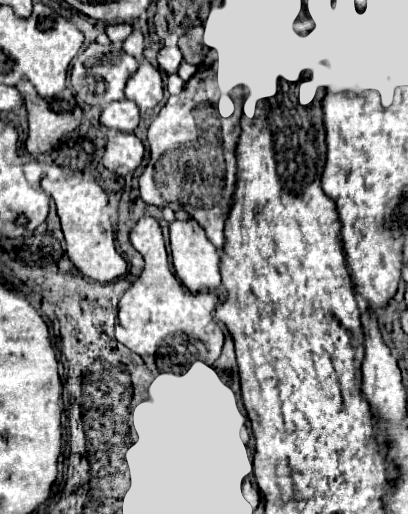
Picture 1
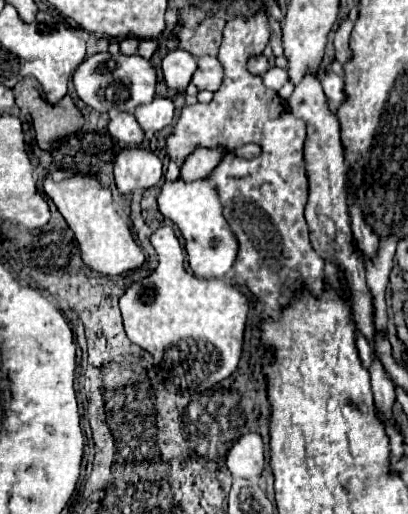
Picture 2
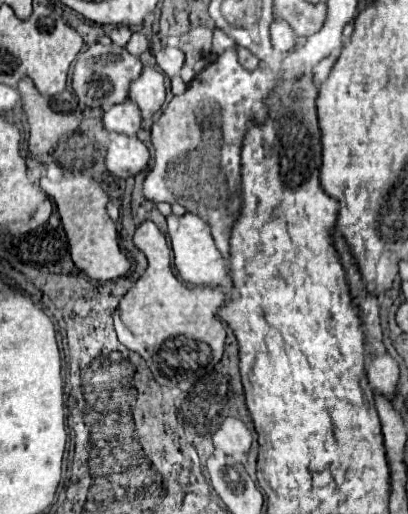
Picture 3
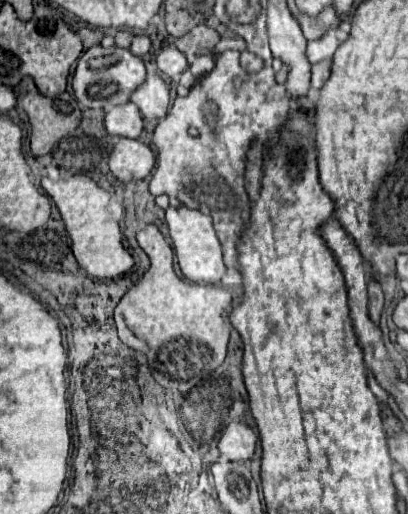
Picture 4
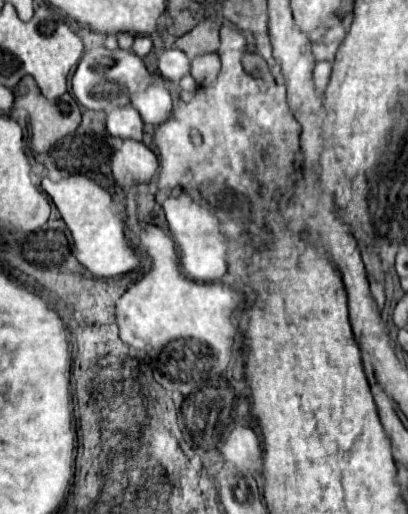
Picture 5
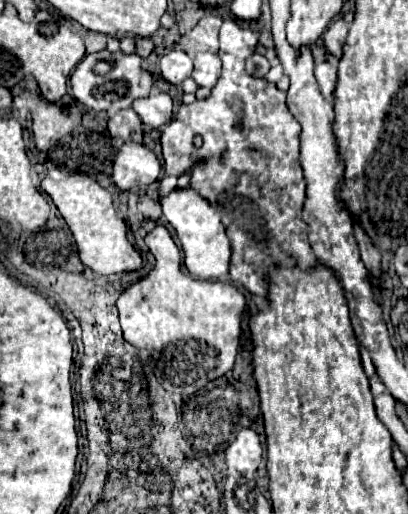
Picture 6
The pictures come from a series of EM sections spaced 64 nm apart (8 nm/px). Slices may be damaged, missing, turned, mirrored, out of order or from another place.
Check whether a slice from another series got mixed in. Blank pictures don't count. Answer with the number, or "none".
none

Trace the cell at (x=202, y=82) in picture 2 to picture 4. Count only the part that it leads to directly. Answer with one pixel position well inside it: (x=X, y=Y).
(x=203, y=66)

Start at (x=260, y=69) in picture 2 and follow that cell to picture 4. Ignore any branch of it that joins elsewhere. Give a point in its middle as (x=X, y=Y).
(x=252, y=64)

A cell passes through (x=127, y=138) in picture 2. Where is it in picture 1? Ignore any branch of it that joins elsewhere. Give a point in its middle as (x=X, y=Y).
(x=125, y=116)

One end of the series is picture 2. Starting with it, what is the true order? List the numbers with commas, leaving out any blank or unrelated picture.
2, 6, 5, 4, 3, 1

